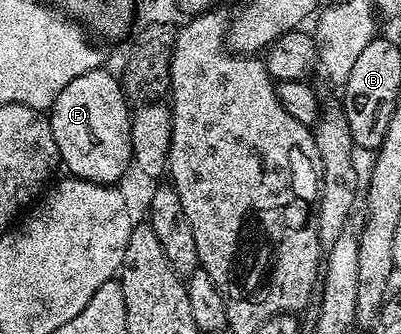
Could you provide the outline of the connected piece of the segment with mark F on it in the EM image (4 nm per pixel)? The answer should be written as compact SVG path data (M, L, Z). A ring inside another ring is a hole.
M104 67L96 68L91 70L87 74L79 74L79 78L75 78L75 82L71 82L63 90L63 94L59 94L59 98L55 98L53 107L48 113L49 125L51 130L55 134L55 146L57 147L57 155L59 157L60 163L63 168L66 168L68 175L70 177L76 178L78 180L86 180L87 182L93 182L95 184L111 184L116 185L118 183L117 179L124 174L125 171L130 171L131 165L133 163L133 147L131 146L131 126L133 121L131 119L131 104L125 95L125 89L121 86L121 81L116 75L113 76L109 72L105 72Z

